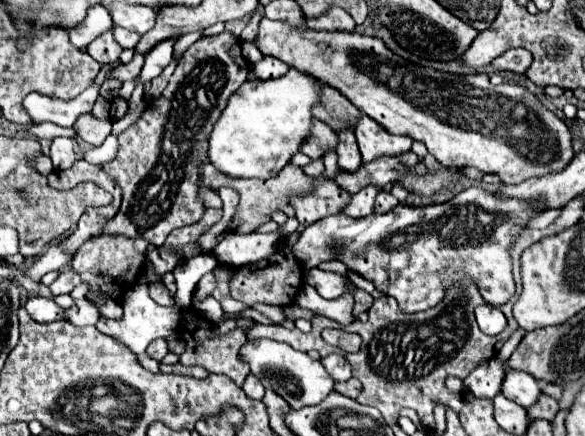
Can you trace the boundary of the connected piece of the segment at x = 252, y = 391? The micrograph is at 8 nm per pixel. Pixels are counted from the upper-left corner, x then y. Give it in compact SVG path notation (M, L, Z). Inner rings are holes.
M249 375L249 377L245 379L245 383L243 383L243 391L245 391L249 397L253 397L253 399L263 399L265 387L261 385L261 381L257 381L257 377Z

